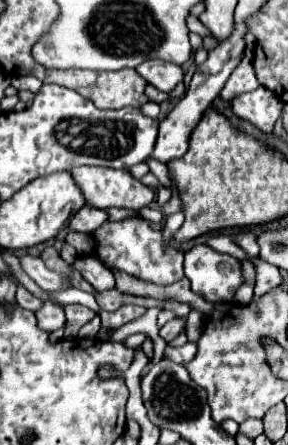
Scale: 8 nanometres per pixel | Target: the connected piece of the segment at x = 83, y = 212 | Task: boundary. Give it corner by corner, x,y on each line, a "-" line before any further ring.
84,205
70,221
70,229
72,231
80,231
80,229
88,229
86,233
94,233
102,223
106,223
108,213
104,209
96,209
92,205

